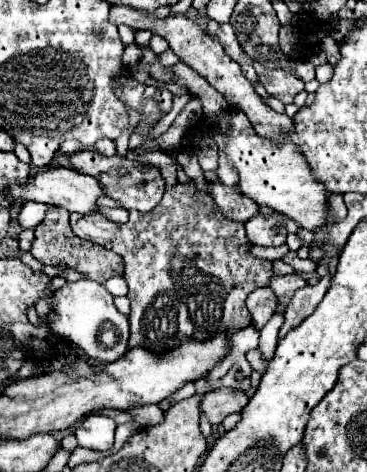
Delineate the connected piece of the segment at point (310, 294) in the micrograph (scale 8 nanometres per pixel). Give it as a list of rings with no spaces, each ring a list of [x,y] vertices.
[[[338,254],[336,256],[330,256],[326,260],[326,266],[328,266],[328,274],[320,278],[320,282],[316,286],[304,286],[304,288],[298,288],[288,306],[286,306],[286,312],[284,312],[284,324],[280,328],[280,338],[284,338],[292,328],[296,328],[308,314],[314,312],[314,308],[318,306],[318,302],[324,298],[324,292],[328,290],[330,286],[330,280],[334,276],[334,270],[336,270],[336,264],[338,264]]]

